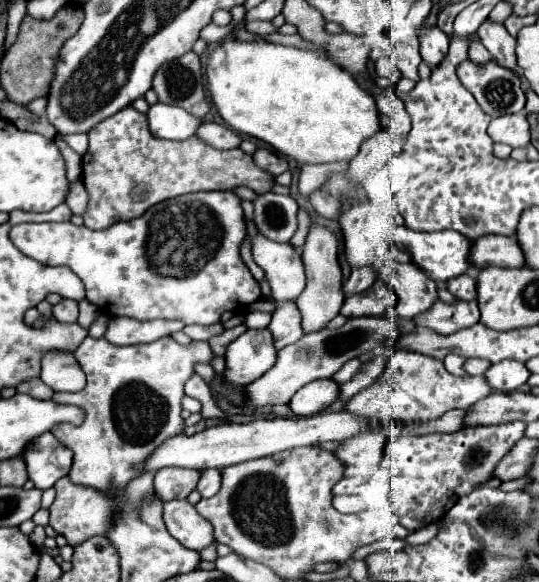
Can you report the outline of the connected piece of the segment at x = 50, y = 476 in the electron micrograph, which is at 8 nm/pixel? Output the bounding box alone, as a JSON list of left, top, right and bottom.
[23,432,73,490]

